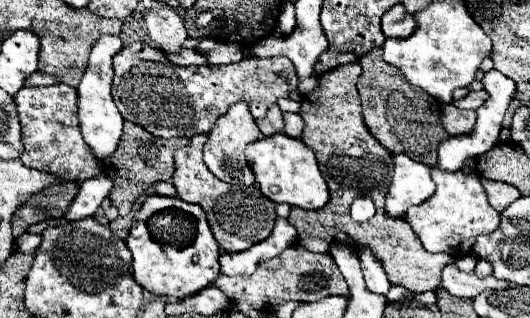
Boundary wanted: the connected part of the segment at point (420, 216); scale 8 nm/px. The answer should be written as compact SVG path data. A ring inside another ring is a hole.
M441 172L433 174L437 184L435 194L423 204L411 206L405 214L405 220L411 224L413 232L419 236L427 252L447 252L453 258L467 256L475 244L475 238L489 234L499 226L499 212L487 202L485 190L477 174L459 172Z

